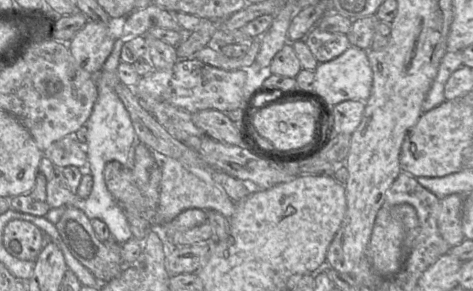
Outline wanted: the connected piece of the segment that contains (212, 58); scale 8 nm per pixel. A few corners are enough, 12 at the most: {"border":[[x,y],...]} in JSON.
{"border":[[260,38],[249,51],[229,58],[221,48],[207,45],[192,58],[227,71],[246,69],[255,63]]}

